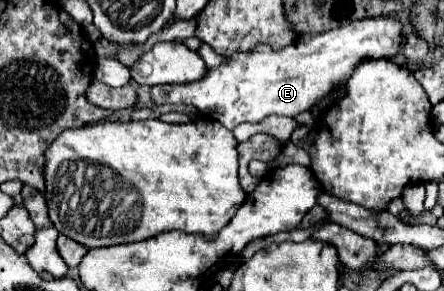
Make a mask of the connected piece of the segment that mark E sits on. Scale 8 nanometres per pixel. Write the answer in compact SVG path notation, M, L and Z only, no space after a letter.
M365 18L355 20L347 26L339 26L335 30L327 30L321 34L307 34L299 40L295 40L291 46L285 46L281 50L269 50L267 44L259 44L251 48L249 52L233 52L225 56L225 62L215 68L207 68L207 74L201 80L187 82L187 84L159 84L151 88L151 100L153 104L191 104L199 112L211 116L213 120L221 122L229 130L233 130L237 124L243 122L259 122L269 114L279 116L297 116L301 112L311 110L319 98L327 96L333 86L345 84L355 70L357 64L361 64L365 58L389 58L401 50L401 24L393 18Z

